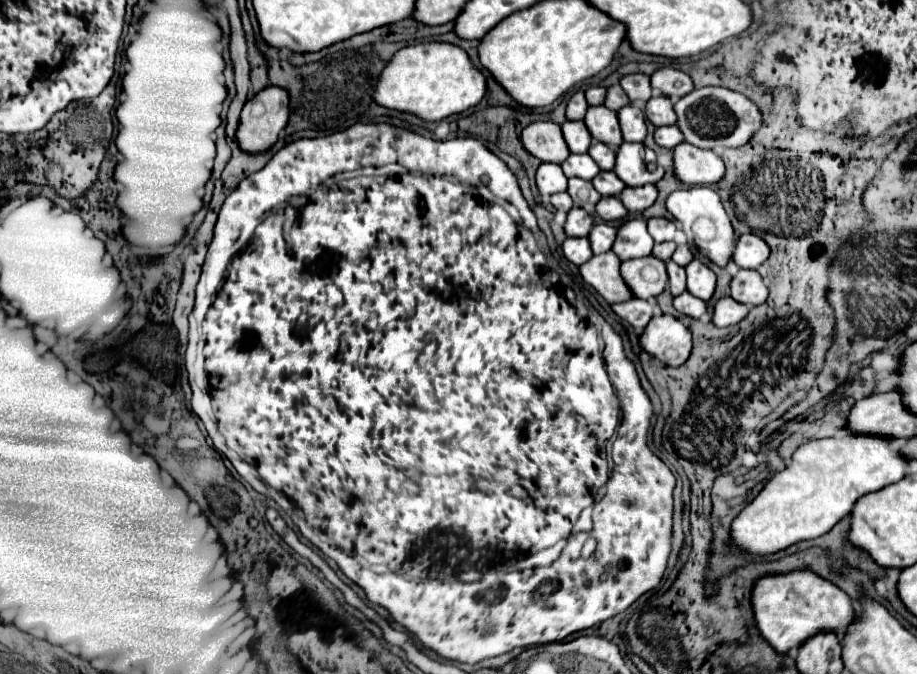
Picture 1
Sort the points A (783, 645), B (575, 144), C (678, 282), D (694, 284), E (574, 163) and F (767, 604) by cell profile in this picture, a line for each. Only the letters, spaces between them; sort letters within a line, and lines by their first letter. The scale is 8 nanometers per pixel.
A F
B
C
D
E

